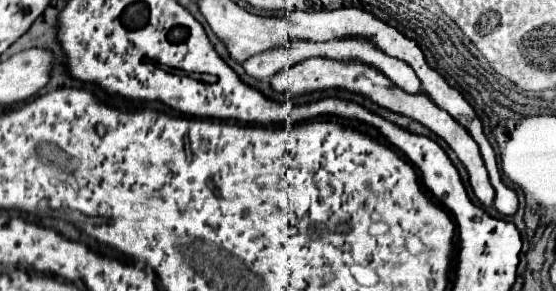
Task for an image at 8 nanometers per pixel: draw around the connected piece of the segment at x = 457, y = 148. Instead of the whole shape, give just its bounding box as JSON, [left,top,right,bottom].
[271,59,495,207]

